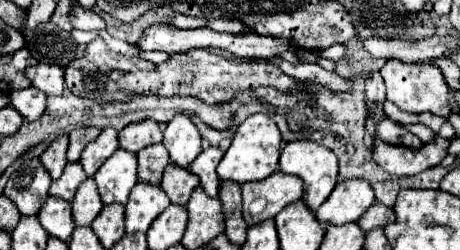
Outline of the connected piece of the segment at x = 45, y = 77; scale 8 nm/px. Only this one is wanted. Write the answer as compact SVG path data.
M36 65L26 69L26 77L32 85L46 95L62 95L64 93L64 71L58 65Z

